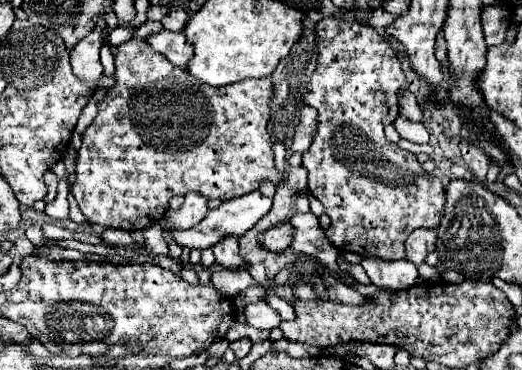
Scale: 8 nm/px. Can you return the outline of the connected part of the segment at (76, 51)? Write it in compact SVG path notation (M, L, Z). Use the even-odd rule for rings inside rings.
M99 20L99 24L95 24L95 32L91 32L91 36L85 36L83 40L79 40L79 44L75 44L75 48L71 48L71 66L77 78L99 80L103 76L99 50L107 42L107 36L103 34L105 28L107 22Z

